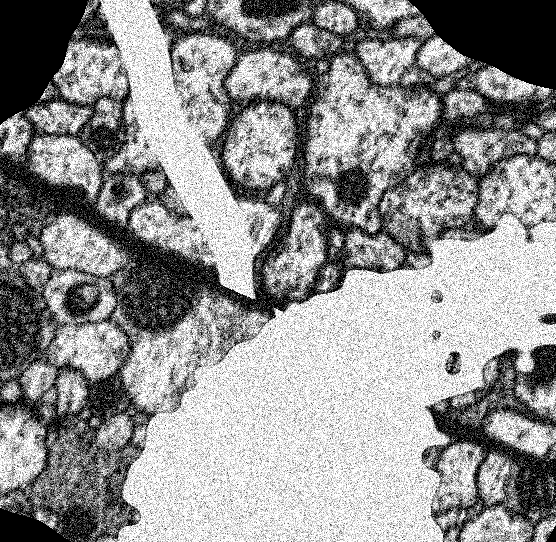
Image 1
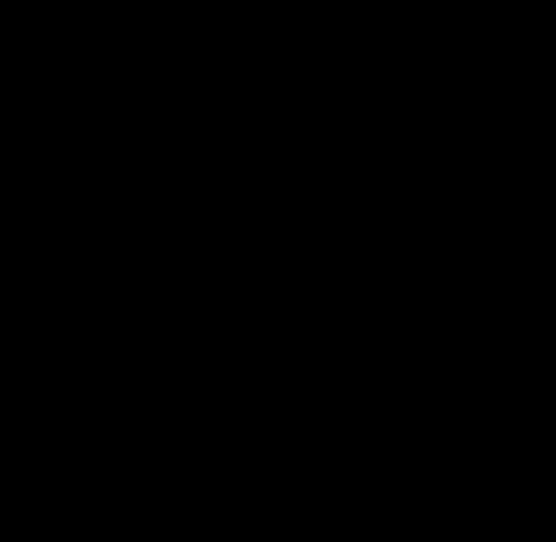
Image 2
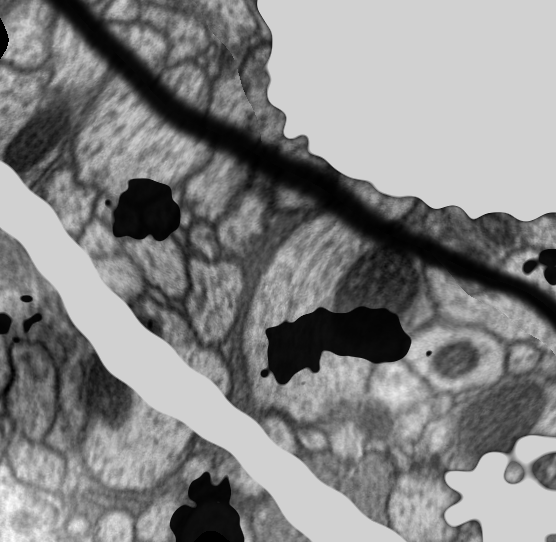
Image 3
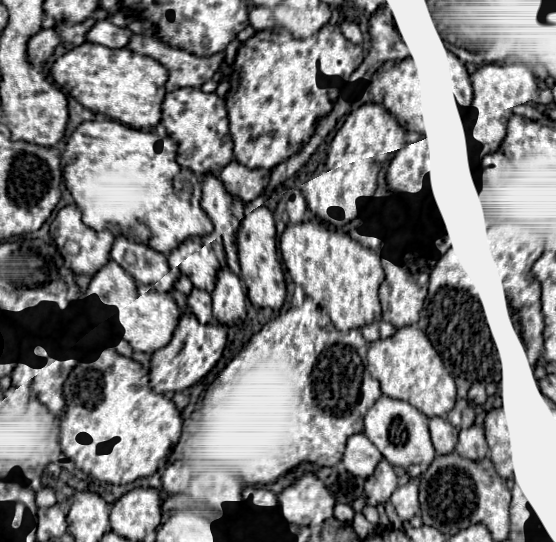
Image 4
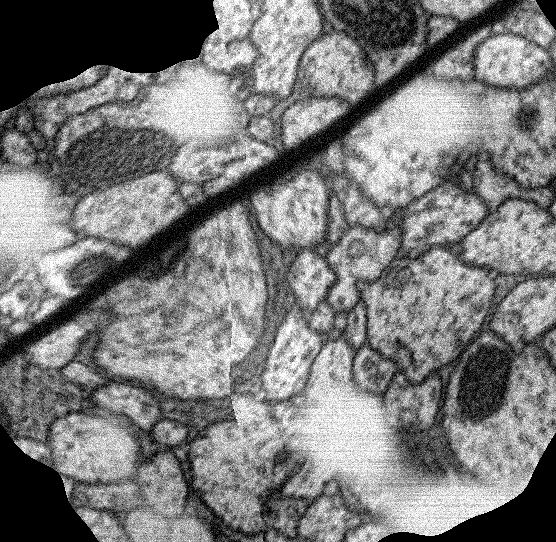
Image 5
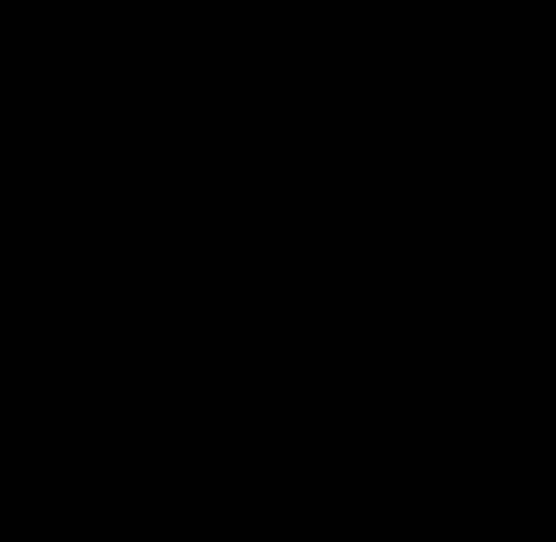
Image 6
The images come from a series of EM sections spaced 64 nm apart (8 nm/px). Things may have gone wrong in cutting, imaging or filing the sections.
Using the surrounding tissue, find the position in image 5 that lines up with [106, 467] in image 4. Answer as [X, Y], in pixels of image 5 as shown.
[215, 500]

